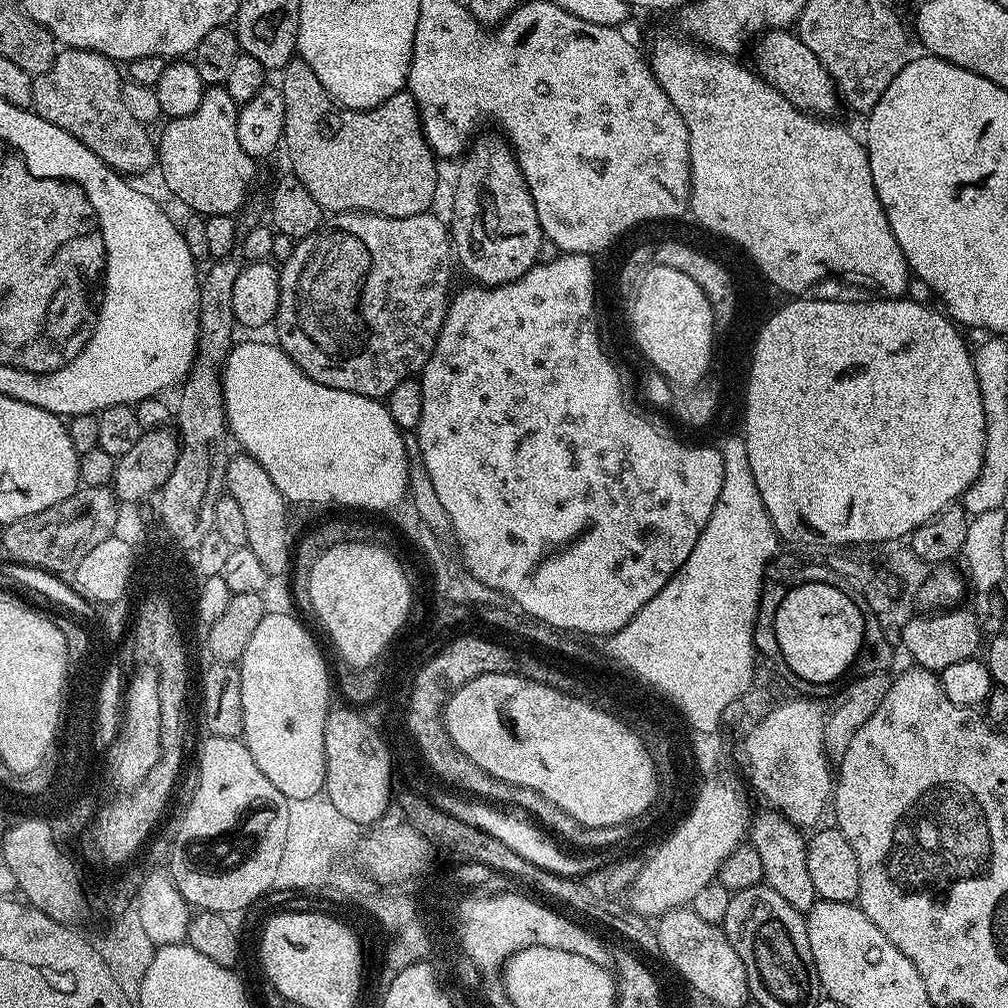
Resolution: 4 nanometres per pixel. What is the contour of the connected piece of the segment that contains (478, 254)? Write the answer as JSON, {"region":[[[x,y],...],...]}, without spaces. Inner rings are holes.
{"region":[[[480,134],[473,139],[470,147],[465,151],[462,159],[459,161],[460,173],[456,176],[456,193],[452,196],[452,220],[450,219],[450,239],[454,249],[455,259],[473,276],[475,283],[480,286],[495,286],[497,284],[509,284],[518,278],[522,278],[522,274],[526,274],[537,264],[538,250],[544,239],[544,231],[540,229],[538,222],[538,210],[534,210],[534,198],[530,198],[530,190],[524,181],[522,170],[516,161],[516,153],[512,151],[507,139],[503,135],[484,136]]]}

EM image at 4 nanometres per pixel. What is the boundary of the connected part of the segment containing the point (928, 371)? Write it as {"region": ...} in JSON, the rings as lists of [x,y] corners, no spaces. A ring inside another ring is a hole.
{"region":[[[822,298],[817,304],[792,304],[792,308],[784,308],[764,333],[760,336],[760,348],[756,348],[756,364],[752,367],[752,396],[742,396],[744,406],[744,432],[742,439],[746,446],[746,454],[750,454],[750,470],[754,470],[754,482],[758,486],[758,494],[762,494],[762,502],[768,508],[772,516],[772,523],[777,526],[783,524],[796,524],[801,520],[804,524],[816,524],[820,532],[846,532],[861,538],[875,538],[876,540],[888,540],[911,537],[912,532],[918,526],[922,526],[941,507],[947,507],[953,502],[959,501],[964,491],[976,483],[978,474],[982,470],[982,458],[986,450],[986,414],[982,410],[982,394],[978,390],[978,378],[974,374],[972,365],[972,352],[961,329],[939,307],[929,304],[919,304],[907,298],[868,298],[872,300],[828,300]]]}

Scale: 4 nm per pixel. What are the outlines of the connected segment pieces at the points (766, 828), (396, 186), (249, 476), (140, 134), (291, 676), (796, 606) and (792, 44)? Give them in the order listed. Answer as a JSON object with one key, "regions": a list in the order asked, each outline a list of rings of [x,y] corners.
{"regions":[[[[764,810],[760,817],[751,821],[746,833],[747,839],[758,850],[758,858],[762,858],[762,870],[764,871],[763,883],[786,898],[794,910],[801,914],[807,914],[818,899],[814,890],[814,881],[810,878],[810,870],[806,867],[806,850],[808,842],[803,832],[797,825],[791,824],[787,816],[775,811]]],[[[293,58],[284,69],[279,73],[278,87],[282,98],[286,102],[286,122],[284,123],[284,138],[282,141],[283,151],[288,151],[288,160],[292,163],[290,168],[291,175],[297,176],[302,182],[302,186],[306,186],[306,190],[310,190],[310,195],[314,197],[314,202],[318,202],[318,206],[323,208],[325,213],[339,214],[341,212],[372,212],[376,216],[389,216],[390,218],[410,218],[414,214],[422,214],[429,211],[433,206],[432,199],[436,196],[436,163],[437,157],[434,155],[432,147],[426,142],[424,131],[420,125],[420,111],[416,109],[414,98],[409,92],[402,91],[394,94],[390,98],[386,98],[386,102],[382,102],[376,108],[370,108],[367,112],[357,112],[355,108],[337,107],[334,109],[334,101],[328,95],[328,91],[322,86],[322,82],[318,82],[318,74],[314,74],[314,70],[310,70],[310,66],[306,66],[306,62],[299,58]]],[[[247,454],[239,455],[233,455],[229,459],[224,487],[227,495],[232,496],[242,510],[243,521],[246,522],[247,548],[254,550],[258,562],[266,566],[269,577],[283,577],[283,572],[289,571],[294,560],[294,544],[293,541],[288,541],[289,505],[278,490],[278,486],[274,486],[270,474],[262,470],[256,459]]],[[[64,48],[57,51],[50,70],[46,70],[41,76],[33,79],[34,98],[31,111],[46,118],[46,122],[54,122],[58,130],[66,130],[66,134],[78,138],[82,146],[90,149],[101,162],[111,166],[115,172],[128,178],[136,178],[132,176],[140,176],[143,172],[148,172],[151,168],[153,171],[157,167],[158,148],[153,137],[152,140],[148,137],[149,129],[140,124],[138,118],[134,118],[134,114],[130,114],[130,109],[124,101],[125,81],[122,79],[121,69],[119,72],[116,68],[119,68],[117,61],[97,52],[81,48]]],[[[266,614],[262,618],[262,622],[258,622],[258,630],[254,630],[254,635],[250,637],[250,643],[246,645],[246,654],[242,654],[242,658],[238,662],[240,681],[242,682],[243,742],[250,750],[254,762],[258,762],[258,770],[262,770],[262,774],[266,774],[266,778],[270,778],[270,782],[274,782],[274,786],[278,786],[278,790],[289,801],[309,798],[310,795],[318,795],[324,792],[324,775],[326,774],[324,731],[326,730],[326,718],[330,711],[330,703],[328,704],[328,670],[330,674],[330,664],[324,661],[324,656],[320,653],[315,638],[295,618],[296,616],[292,614]]],[[[821,582],[818,584],[797,584],[795,588],[787,589],[783,593],[784,596],[780,600],[780,605],[776,608],[776,617],[772,620],[772,628],[774,631],[774,638],[778,642],[778,646],[782,650],[782,658],[786,658],[786,666],[790,666],[790,670],[794,670],[794,674],[798,674],[800,680],[805,680],[806,682],[814,683],[837,683],[840,680],[839,676],[851,666],[856,660],[856,655],[859,654],[860,650],[865,647],[864,643],[864,623],[865,623],[865,613],[860,613],[860,608],[847,596],[844,592],[843,587],[837,586],[835,584],[830,584],[827,582]]],[[[774,28],[763,33],[756,42],[754,68],[767,84],[774,86],[778,94],[794,102],[794,106],[803,112],[811,112],[813,116],[821,118],[833,115],[831,112],[838,105],[836,83],[830,78],[826,66],[818,62],[814,50],[810,50],[810,46],[806,46],[806,42],[802,42],[795,31]]]]}

